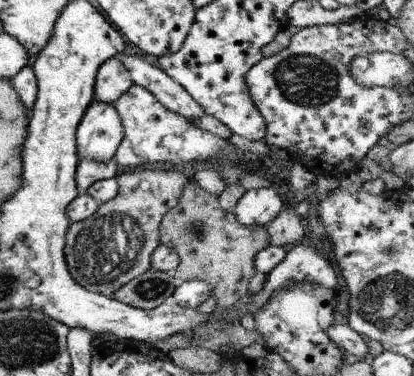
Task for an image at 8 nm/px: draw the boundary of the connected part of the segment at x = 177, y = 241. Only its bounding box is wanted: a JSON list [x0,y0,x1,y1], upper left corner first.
[159,180,271,313]

